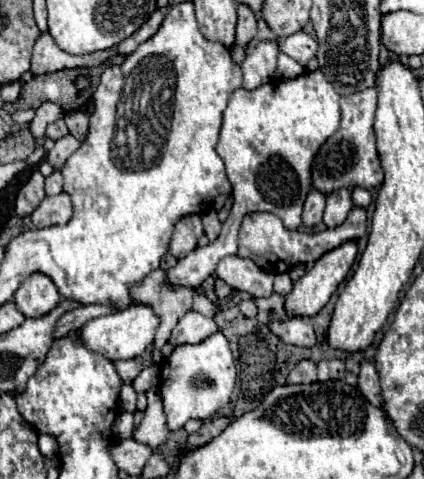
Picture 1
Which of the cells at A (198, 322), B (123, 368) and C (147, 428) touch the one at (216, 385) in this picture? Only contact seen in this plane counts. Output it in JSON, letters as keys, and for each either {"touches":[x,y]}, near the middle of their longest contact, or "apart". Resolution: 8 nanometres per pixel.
{"A":{"touches":[196,343]},"B":"apart","C":{"touches":[162,408]}}

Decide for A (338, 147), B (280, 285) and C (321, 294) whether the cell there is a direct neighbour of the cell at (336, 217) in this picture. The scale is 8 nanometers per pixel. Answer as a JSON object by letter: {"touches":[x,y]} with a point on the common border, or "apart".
{"A":{"touches":[339,190]},"B":"apart","C":"apart"}

